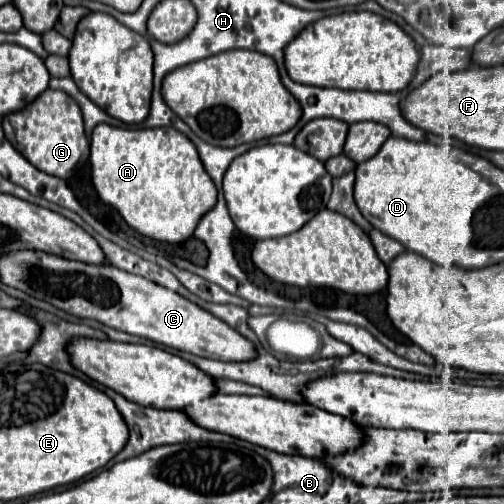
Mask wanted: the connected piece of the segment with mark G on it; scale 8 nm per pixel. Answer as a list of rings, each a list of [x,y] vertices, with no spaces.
[[[46,89],[26,109],[4,115],[2,127],[12,147],[16,147],[34,167],[44,173],[70,179],[74,171],[90,157],[90,143],[84,133],[82,111],[78,103],[64,91]]]

